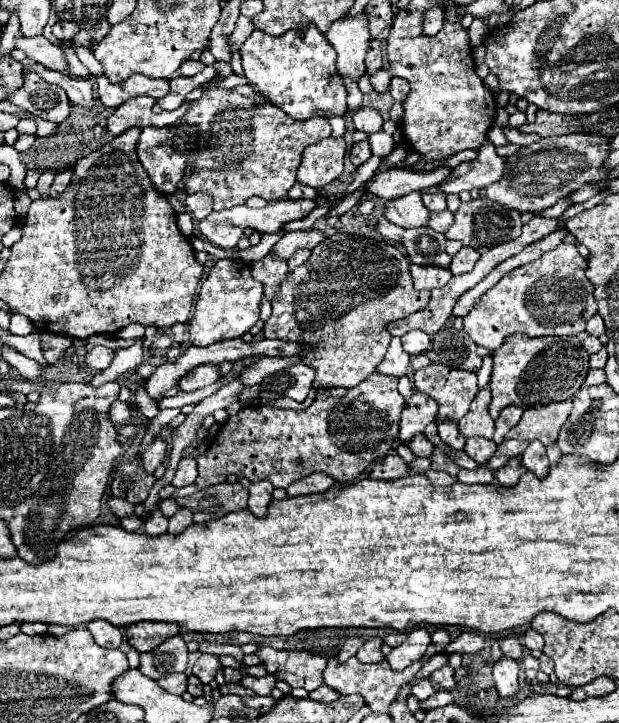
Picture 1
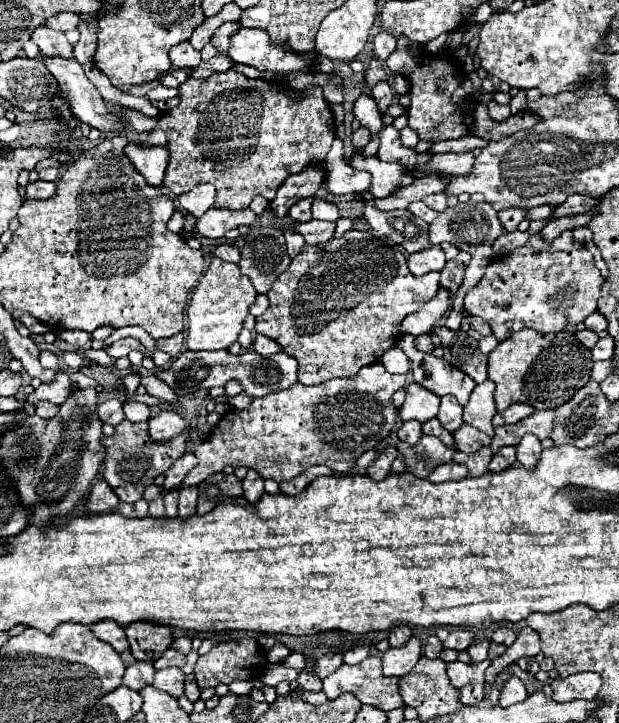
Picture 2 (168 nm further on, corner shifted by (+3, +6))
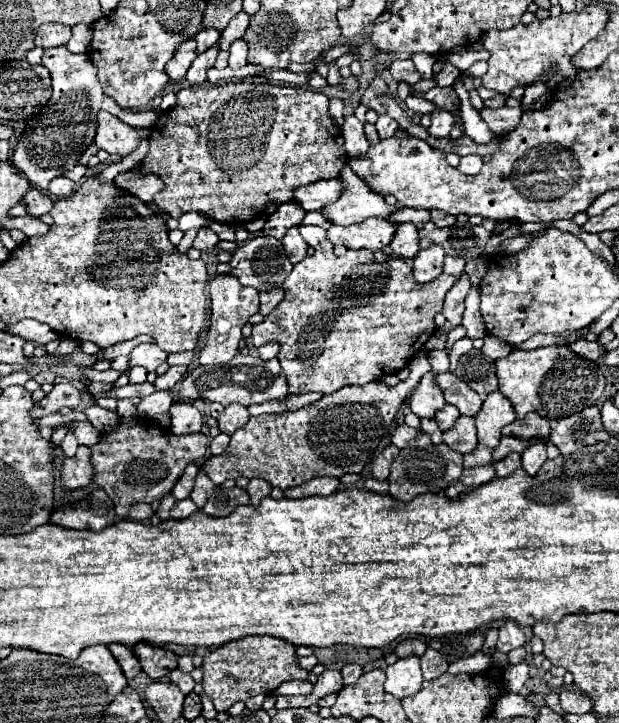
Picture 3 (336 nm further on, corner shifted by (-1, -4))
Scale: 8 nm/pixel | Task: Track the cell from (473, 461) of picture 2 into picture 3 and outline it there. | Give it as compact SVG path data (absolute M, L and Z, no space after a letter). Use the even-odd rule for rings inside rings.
M477 446L473 452L469 452L469 454L465 454L465 468L473 468L473 466L485 466L485 464L491 464L493 462L493 458L491 458L491 454L493 454L493 448L487 448L487 446Z

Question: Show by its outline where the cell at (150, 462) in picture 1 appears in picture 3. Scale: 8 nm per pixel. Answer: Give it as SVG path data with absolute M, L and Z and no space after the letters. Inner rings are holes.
M173 400L169 414L171 414L171 432L173 434L201 432L203 416L193 404L187 404L185 400Z

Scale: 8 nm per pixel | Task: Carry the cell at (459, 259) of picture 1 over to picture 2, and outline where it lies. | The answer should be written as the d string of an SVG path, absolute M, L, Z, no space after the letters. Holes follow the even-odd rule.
M469 256L463 258L463 262L447 262L447 266L443 268L441 272L441 286L443 288L449 288L451 290L451 298L455 296L457 288L461 286L461 280L463 280L463 272L465 272L465 266L469 264Z

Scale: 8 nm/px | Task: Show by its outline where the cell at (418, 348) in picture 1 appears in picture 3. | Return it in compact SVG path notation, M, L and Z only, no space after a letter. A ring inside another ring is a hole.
M433 350L433 352L429 352L429 362L433 366L433 372L447 372L449 370L447 350Z

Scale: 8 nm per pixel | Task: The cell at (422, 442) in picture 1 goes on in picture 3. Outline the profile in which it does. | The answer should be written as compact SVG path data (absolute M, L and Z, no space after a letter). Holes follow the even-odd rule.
M397 426L395 428L395 432L393 432L393 436L391 436L391 440L393 440L393 444L397 446L397 448L405 448L415 436L417 436L417 432L419 430L415 430L415 428L409 428L409 426Z

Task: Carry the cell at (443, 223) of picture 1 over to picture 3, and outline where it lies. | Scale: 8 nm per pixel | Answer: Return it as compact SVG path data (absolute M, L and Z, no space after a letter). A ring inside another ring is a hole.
M399 208L399 212L393 212L387 220L395 222L395 224L403 224L403 222L411 222L417 228L421 228L423 224L429 222L429 212L423 208Z

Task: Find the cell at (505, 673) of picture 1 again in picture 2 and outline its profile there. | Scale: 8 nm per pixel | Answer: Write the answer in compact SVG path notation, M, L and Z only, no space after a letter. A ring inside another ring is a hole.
M509 676L509 680L501 688L499 706L511 706L511 704L517 704L517 702L521 702L525 698L527 698L525 684L517 676Z

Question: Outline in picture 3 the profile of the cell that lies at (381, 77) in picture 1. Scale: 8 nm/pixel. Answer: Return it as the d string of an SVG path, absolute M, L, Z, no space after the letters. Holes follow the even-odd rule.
M379 116L379 120L375 122L375 128L381 138L391 138L395 134L395 130L399 128L399 124L389 116Z

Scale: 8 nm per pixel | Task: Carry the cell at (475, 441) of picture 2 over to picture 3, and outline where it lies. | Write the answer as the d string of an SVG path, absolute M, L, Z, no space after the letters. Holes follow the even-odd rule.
M459 416L459 420L453 424L453 428L449 428L447 432L443 432L443 442L453 448L455 452L471 452L475 448L477 442L477 430L475 430L475 420L467 418L467 416Z

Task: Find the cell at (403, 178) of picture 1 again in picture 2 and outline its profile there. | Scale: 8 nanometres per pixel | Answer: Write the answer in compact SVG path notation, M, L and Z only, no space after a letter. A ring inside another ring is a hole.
M337 136L333 140L333 146L327 154L327 190L333 194L351 194L351 192L363 192L371 186L371 176L367 172L355 170L343 160L343 142Z

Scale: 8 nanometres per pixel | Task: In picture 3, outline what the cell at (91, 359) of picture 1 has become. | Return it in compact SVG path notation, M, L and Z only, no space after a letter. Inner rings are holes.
M139 344L133 352L131 352L131 366L143 366L149 372L153 372L159 364L163 364L167 360L167 352L163 352L157 344Z

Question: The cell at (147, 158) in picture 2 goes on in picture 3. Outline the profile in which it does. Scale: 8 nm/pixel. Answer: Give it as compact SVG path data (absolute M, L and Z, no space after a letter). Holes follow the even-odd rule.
M131 170L131 172L123 172L115 176L115 186L121 190L131 192L133 196L137 196L143 202L151 202L153 196L163 190L163 182L157 176L145 176L139 170Z

